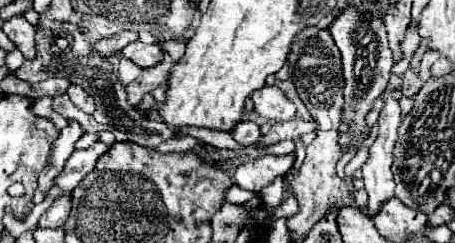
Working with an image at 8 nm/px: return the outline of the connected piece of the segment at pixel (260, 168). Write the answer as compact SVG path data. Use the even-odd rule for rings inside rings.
M272 154L262 156L254 162L242 164L234 174L234 182L244 190L260 192L264 186L272 184L272 180L276 176L284 176L294 166L294 160L296 160L294 154L288 154L288 156L272 156Z

